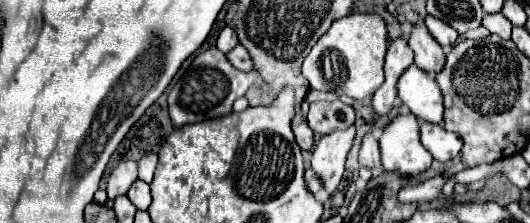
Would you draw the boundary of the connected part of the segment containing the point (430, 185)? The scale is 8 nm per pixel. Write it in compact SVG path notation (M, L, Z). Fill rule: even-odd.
M436 176L436 178L430 178L422 184L416 184L416 186L404 186L400 188L398 192L398 200L404 204L404 202L416 202L416 204L424 204L424 202L432 202L440 196L440 190L444 186L448 178L444 176Z

